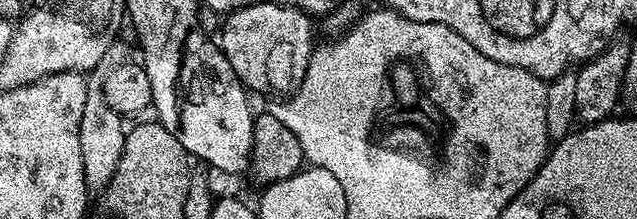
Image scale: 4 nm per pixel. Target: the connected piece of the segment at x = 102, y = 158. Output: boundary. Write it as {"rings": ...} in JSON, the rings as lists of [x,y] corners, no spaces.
{"rings":[[[122,42],[108,46],[108,54],[93,69],[92,75],[86,81],[86,101],[84,102],[84,118],[80,118],[80,154],[84,158],[84,178],[87,189],[91,193],[101,193],[108,186],[112,174],[116,174],[116,166],[120,166],[120,158],[124,154],[124,142],[128,131],[123,117],[118,115],[112,106],[108,106],[106,96],[102,93],[102,81],[106,74],[116,66],[127,63],[126,48]]]}

